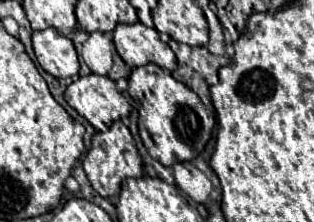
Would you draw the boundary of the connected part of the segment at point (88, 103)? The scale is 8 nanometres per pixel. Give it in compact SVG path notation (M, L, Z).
M103 75L77 77L65 89L65 101L97 131L107 131L113 121L129 115L129 101L117 91L115 81Z

